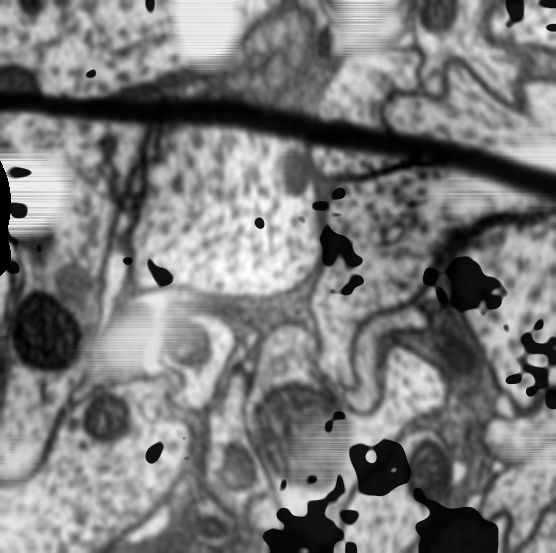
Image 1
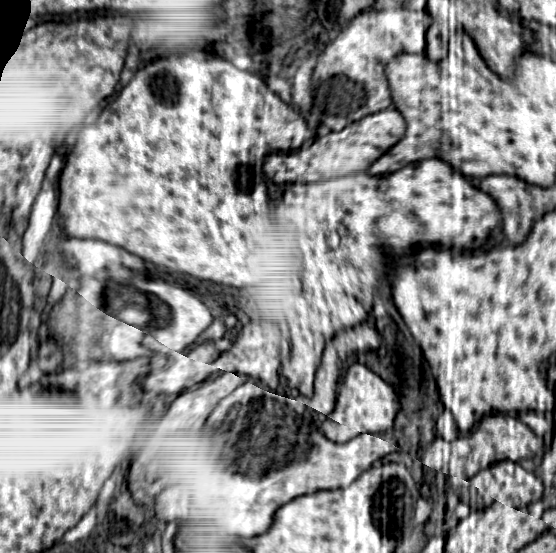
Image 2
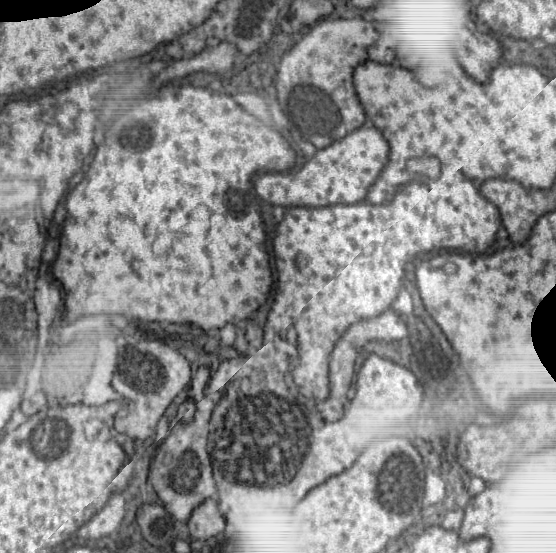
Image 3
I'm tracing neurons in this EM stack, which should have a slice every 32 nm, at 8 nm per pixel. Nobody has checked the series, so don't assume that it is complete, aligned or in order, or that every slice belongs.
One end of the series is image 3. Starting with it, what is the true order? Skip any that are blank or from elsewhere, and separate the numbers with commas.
3, 1, 2

